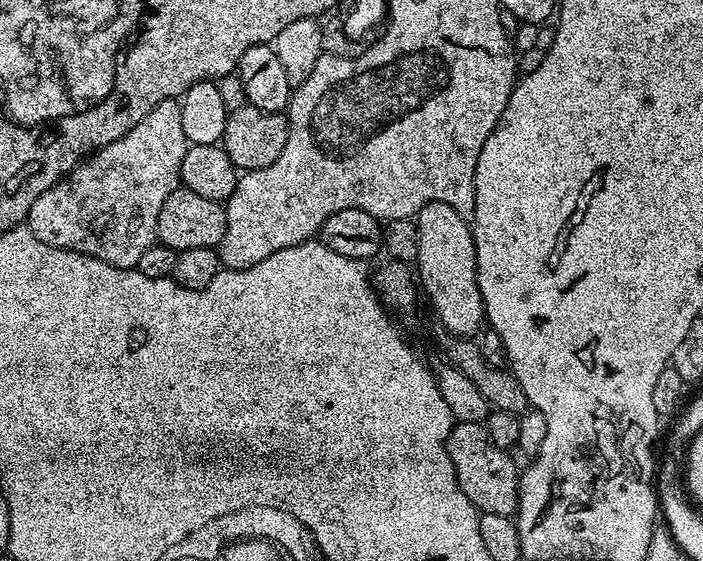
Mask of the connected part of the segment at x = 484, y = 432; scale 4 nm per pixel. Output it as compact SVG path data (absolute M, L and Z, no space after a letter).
M465 420L453 423L446 447L458 486L462 486L462 494L470 498L477 512L515 517L520 497L520 472L515 459L490 438L487 427Z

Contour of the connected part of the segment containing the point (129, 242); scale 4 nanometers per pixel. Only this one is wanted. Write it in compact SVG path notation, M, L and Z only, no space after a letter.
M163 100L146 114L146 118L142 118L142 122L138 122L138 126L134 126L134 130L81 160L67 176L46 190L46 194L38 194L34 206L30 206L26 226L39 240L46 242L46 246L81 252L115 268L135 269L142 254L157 243L158 210L162 210L162 202L170 198L175 188L181 187L180 167L188 145L186 133L182 130L179 103Z

